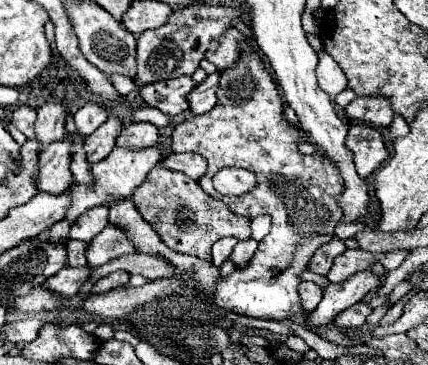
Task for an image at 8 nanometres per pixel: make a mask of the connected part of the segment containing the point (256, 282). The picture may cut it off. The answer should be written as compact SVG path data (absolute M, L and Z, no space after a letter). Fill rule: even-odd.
M245 47L241 61L221 73L217 97L219 101L209 113L185 119L173 129L171 149L175 153L195 151L209 161L207 173L199 179L205 193L227 203L237 215L253 219L269 213L273 223L269 235L261 239L249 265L235 267L229 277L217 277L213 303L237 315L297 323L335 345L353 347L355 341L347 337L339 325L333 325L333 321L311 327L297 293L297 285L301 283L299 275L307 269L313 253L333 239L333 231L343 217L343 211L335 201L335 195L341 193L343 183L337 169L333 169L333 165L319 155L301 155L297 151L297 141L303 133L285 119L283 99L277 85L265 71L255 51ZM221 167L249 169L255 173L257 185L239 197L219 195L213 187L213 175ZM289 251L295 251L295 255Z

